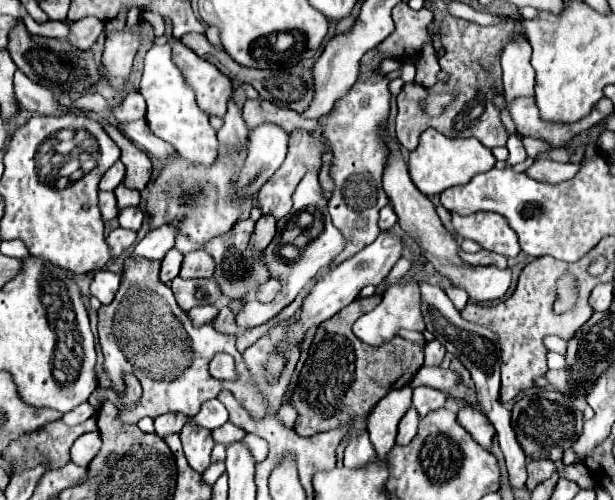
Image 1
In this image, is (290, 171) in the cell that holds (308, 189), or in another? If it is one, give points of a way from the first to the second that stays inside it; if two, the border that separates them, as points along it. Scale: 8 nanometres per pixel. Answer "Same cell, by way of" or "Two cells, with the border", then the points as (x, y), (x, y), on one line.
Two cells, with the border (277, 220), (283, 219), (290, 213), (293, 207), (292, 197), (294, 191), (300, 184), (303, 176), (306, 176), (307, 172), (318, 173)

